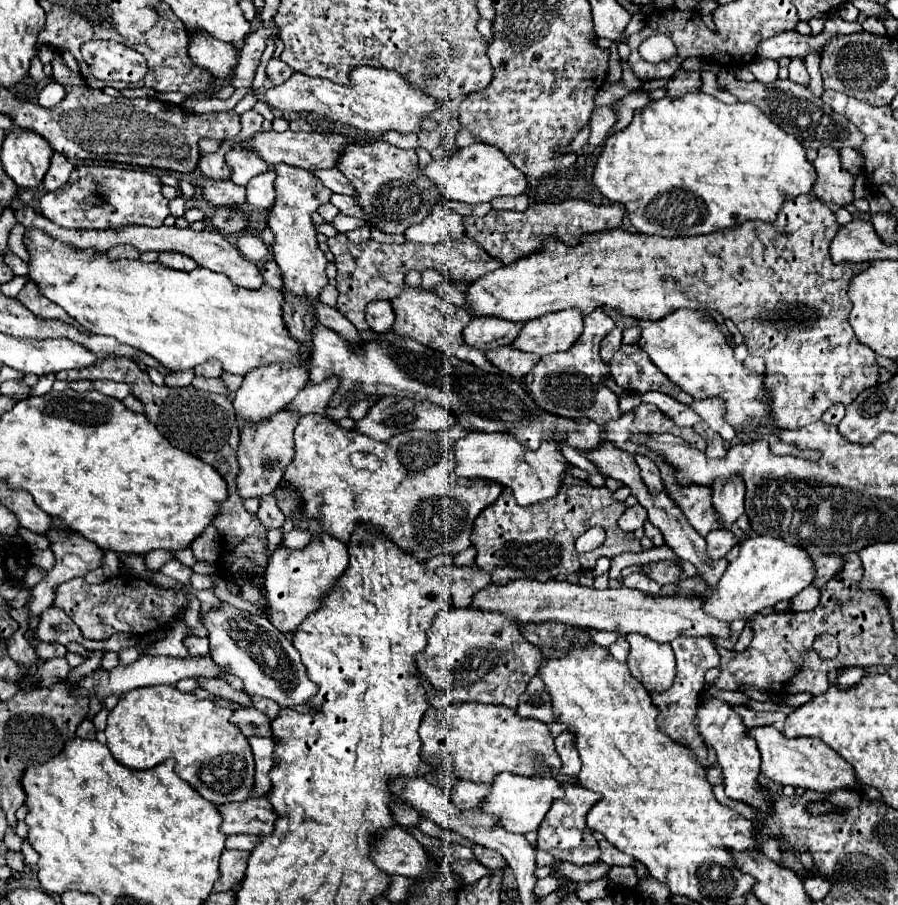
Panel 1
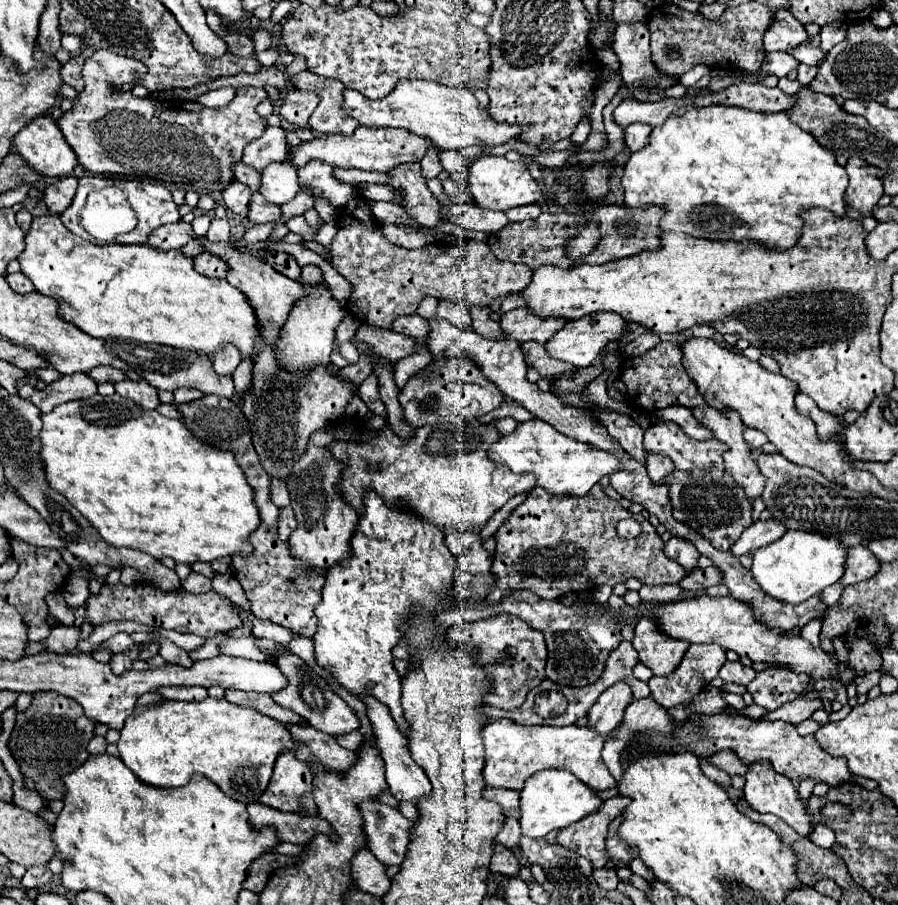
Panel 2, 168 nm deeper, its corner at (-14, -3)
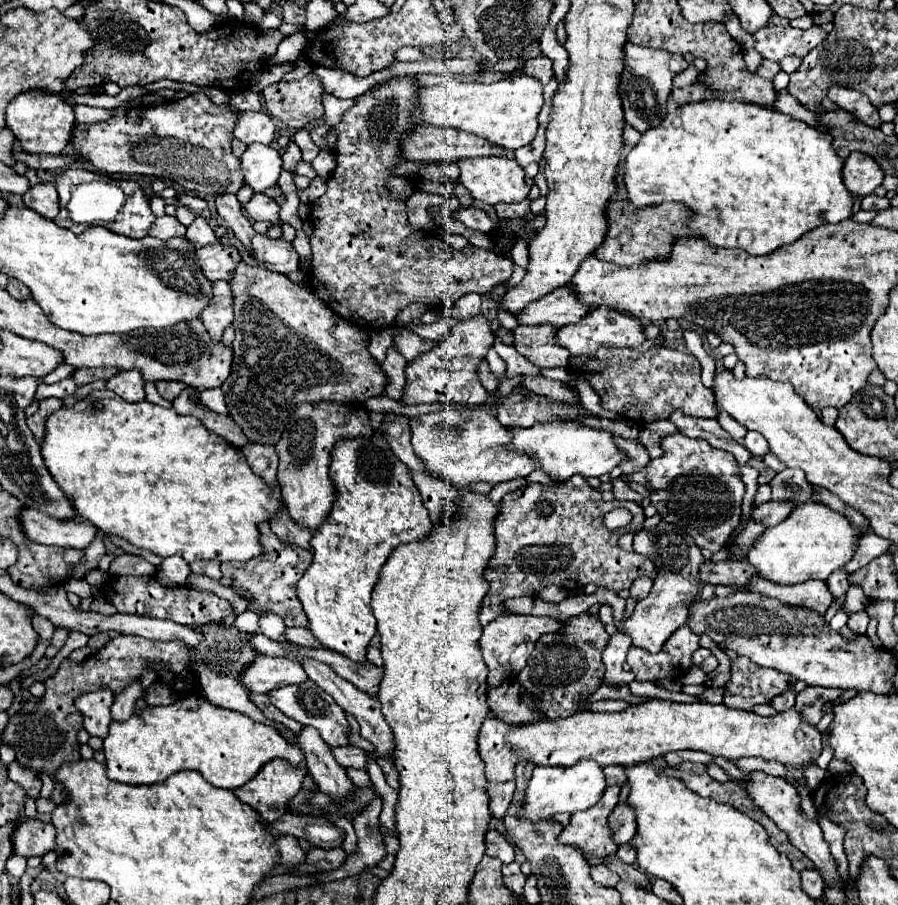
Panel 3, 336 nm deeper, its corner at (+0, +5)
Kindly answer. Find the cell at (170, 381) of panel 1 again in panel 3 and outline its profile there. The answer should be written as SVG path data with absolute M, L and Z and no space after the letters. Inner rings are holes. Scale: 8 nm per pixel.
M158 381L158 383L156 383L158 393L160 393L166 401L174 401L184 387L186 387L184 383L176 383L176 381Z

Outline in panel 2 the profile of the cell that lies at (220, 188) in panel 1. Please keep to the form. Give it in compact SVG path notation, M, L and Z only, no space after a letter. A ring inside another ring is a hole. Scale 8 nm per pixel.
M260 191L252 193L252 199L248 203L248 215L246 215L252 223L268 223L268 221L276 221L280 217L280 207L268 203Z

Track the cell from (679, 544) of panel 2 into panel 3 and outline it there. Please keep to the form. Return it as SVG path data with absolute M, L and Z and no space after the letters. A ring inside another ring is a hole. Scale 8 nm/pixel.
M660 521L654 529L638 531L634 535L634 551L646 555L656 565L658 575L650 595L636 603L632 617L622 621L620 629L626 629L626 633L632 637L632 643L640 649L658 653L670 633L674 633L674 629L684 625L688 619L688 601L700 593L700 565L704 563L704 557L686 531L666 521Z

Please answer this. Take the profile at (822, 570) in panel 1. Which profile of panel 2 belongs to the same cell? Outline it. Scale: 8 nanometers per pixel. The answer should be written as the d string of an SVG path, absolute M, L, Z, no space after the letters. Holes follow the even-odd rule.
M858 545L856 549L848 549L846 563L844 563L844 575L842 575L840 583L852 585L852 583L866 581L868 577L872 577L876 573L878 567L880 567L880 563L876 561L876 557L872 557L872 553L866 547Z

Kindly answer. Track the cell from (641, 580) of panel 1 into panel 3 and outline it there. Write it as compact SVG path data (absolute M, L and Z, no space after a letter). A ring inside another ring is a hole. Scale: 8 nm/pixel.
M638 577L638 579L634 581L634 585L630 587L630 595L632 595L632 599L640 601L640 599L648 597L652 585L654 585L654 581L652 581L650 577Z

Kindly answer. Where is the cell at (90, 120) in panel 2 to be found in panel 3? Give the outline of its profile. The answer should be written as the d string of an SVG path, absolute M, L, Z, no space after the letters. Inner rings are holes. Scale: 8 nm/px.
M194 93L188 95L182 101L166 101L156 107L134 107L124 111L116 111L114 117L106 123L94 123L94 125L76 125L72 135L72 145L78 155L86 157L96 169L104 173L140 173L140 175L154 175L166 181L174 181L176 185L216 197L222 193L238 193L246 183L240 169L240 159L234 157L230 141L232 141L232 129L238 121L238 113L230 111L228 105L214 105L206 95Z

